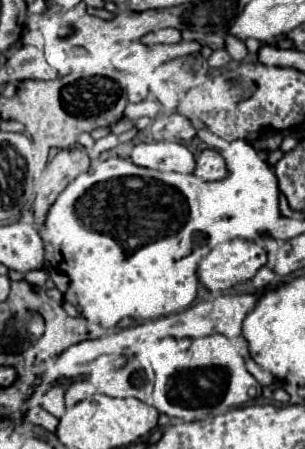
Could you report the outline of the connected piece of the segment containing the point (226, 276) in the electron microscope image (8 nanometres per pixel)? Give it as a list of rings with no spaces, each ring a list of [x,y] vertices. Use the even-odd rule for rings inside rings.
[[[229,240],[217,244],[197,266],[197,278],[209,292],[221,292],[237,282],[251,280],[265,266],[267,252],[253,240]]]

